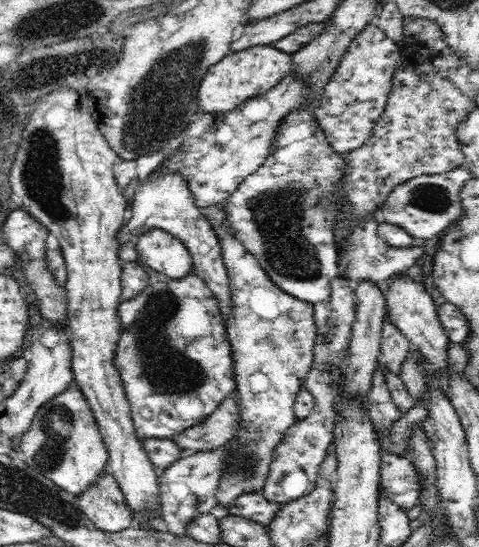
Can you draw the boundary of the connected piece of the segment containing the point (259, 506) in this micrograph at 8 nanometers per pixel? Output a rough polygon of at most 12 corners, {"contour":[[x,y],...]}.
{"contour":[[262,492],[238,495],[228,511],[268,526],[283,504]]}

